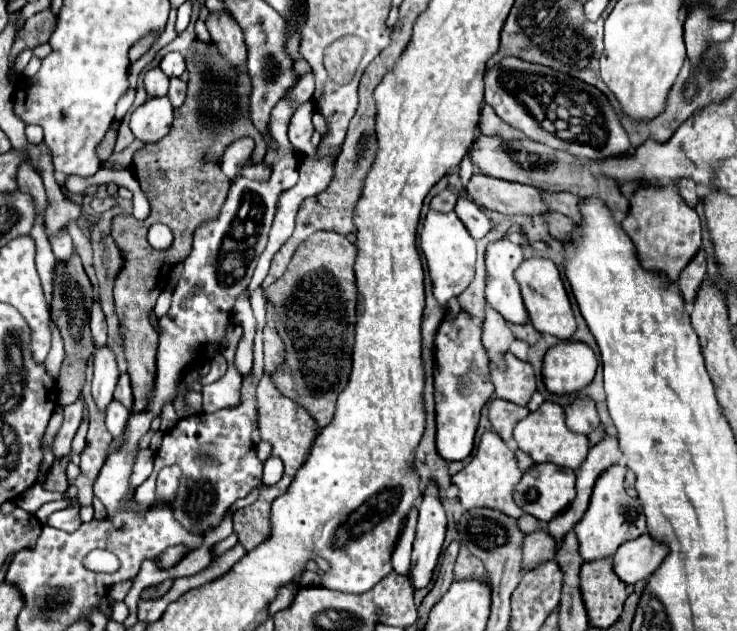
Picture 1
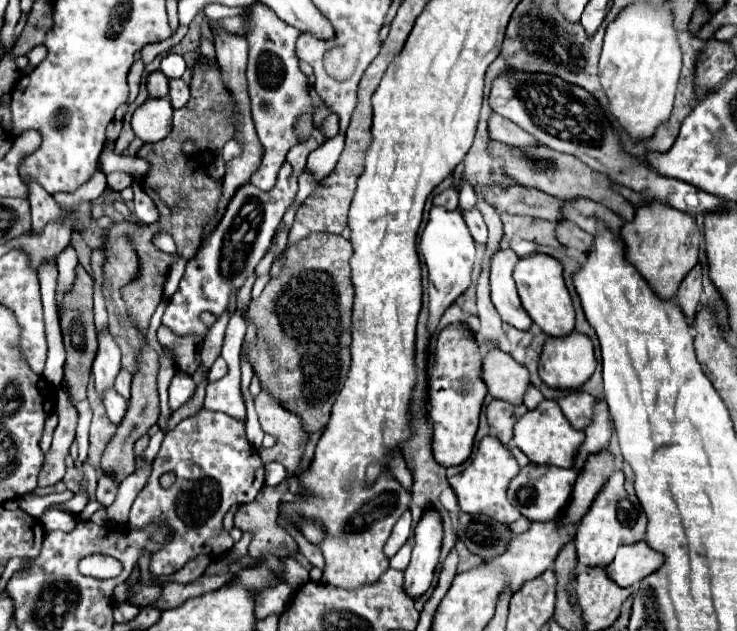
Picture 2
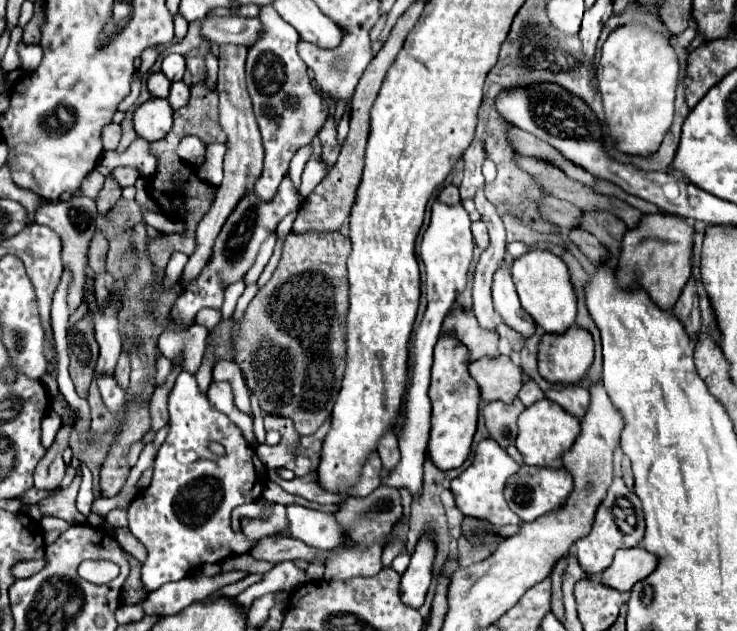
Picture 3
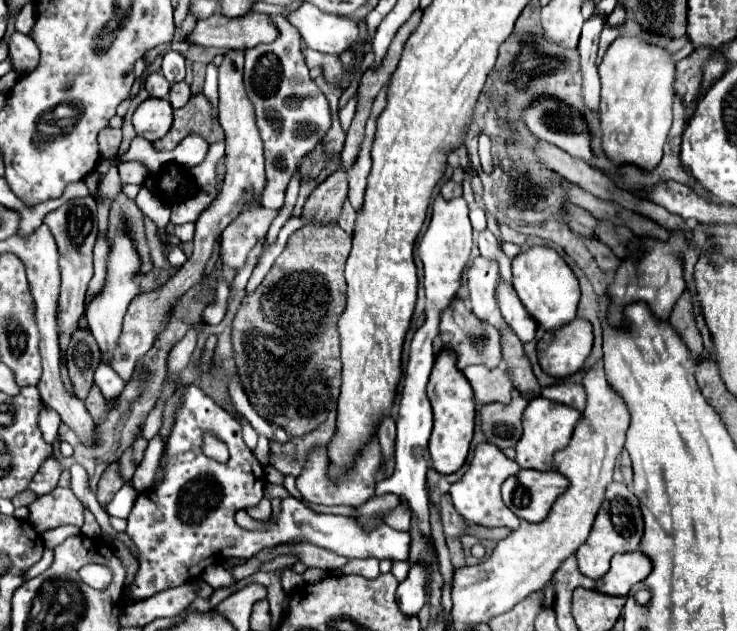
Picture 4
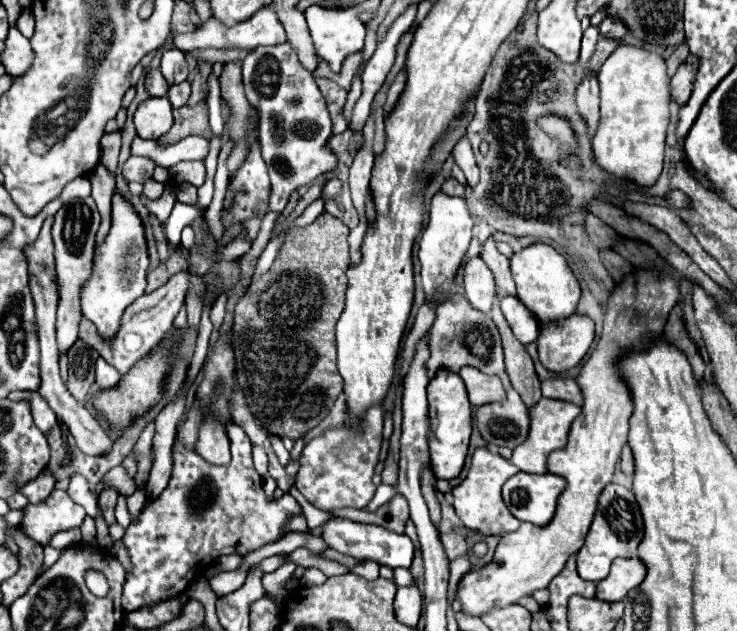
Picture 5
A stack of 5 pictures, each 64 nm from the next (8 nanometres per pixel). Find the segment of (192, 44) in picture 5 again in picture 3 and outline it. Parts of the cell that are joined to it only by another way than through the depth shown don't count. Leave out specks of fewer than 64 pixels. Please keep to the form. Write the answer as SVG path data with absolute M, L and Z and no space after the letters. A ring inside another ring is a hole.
M224 16L224 18L204 18L202 20L202 36L214 40L216 44L244 44L250 46L258 34L262 32L262 24L258 18L242 18L242 16Z

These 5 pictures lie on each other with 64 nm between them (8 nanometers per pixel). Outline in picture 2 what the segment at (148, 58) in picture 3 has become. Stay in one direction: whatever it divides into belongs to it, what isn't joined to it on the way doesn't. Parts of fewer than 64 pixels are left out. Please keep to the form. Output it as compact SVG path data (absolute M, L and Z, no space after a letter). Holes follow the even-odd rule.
M179 25L176 34L171 36L169 39L158 43L147 44L144 46L141 51L141 59L143 60L144 64L147 65L151 63L158 55L169 51L172 46L179 44L187 32L187 26Z

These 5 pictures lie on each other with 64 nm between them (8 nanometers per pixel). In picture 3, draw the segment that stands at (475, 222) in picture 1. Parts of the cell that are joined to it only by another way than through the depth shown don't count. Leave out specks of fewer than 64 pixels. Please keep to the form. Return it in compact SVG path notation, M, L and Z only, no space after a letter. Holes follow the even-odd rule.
M482 220L472 222L472 234L474 234L474 240L480 248L488 246L488 230L486 230L486 224Z

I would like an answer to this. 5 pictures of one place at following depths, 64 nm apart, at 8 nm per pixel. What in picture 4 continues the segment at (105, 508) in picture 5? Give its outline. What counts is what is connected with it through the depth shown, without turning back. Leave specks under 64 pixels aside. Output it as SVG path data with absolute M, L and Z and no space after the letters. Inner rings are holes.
M116 460L116 462L108 464L108 468L104 470L104 474L102 474L100 482L98 482L98 492L96 492L98 502L100 502L102 506L104 506L106 502L110 502L110 500L114 498L114 494L122 488L122 484L124 484L124 478L122 478L122 474L120 474L120 462Z

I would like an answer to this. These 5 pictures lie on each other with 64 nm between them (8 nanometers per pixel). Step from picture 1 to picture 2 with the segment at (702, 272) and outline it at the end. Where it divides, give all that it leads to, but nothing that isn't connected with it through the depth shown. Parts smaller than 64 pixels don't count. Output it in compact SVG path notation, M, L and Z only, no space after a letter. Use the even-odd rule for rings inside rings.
M694 266L684 282L680 284L680 290L676 292L676 302L684 310L684 314L692 320L700 306L700 294L702 294L702 266Z

